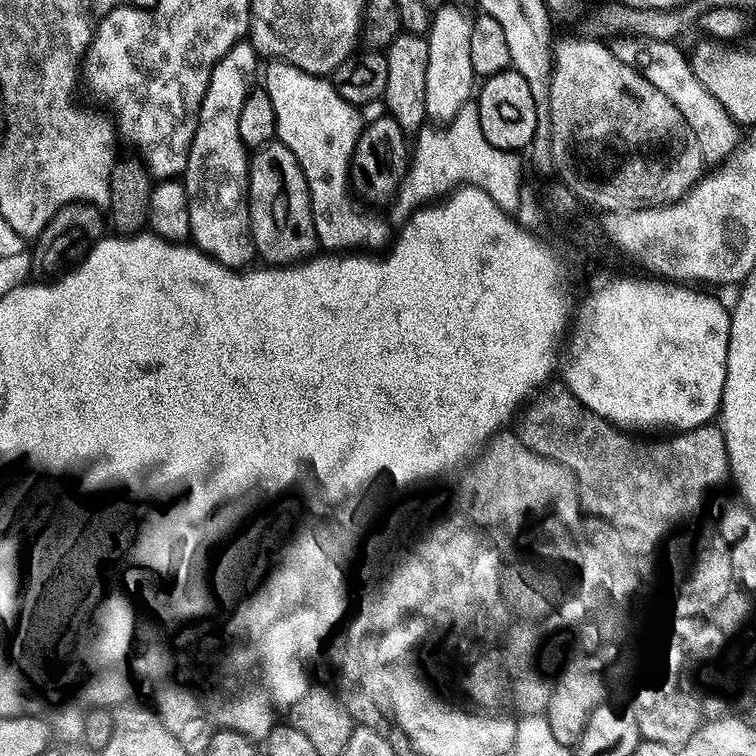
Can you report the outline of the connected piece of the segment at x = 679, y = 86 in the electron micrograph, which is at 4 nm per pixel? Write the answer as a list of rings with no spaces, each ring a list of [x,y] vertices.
[[[621,36],[613,39],[610,44],[612,52],[622,62],[634,65],[646,79],[658,86],[658,90],[662,90],[662,94],[666,94],[666,98],[670,98],[670,102],[674,102],[674,106],[678,106],[685,124],[688,125],[691,139],[694,144],[696,140],[701,154],[711,162],[723,161],[741,143],[741,129],[731,114],[692,73],[689,57],[680,53],[676,46],[667,40],[642,40],[638,36]]]

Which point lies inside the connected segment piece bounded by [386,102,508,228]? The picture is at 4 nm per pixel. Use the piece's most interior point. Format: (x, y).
(447, 158)

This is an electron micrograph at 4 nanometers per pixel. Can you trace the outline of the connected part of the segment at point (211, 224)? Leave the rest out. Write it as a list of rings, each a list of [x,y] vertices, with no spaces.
[[[237,42],[212,67],[206,94],[200,103],[190,158],[184,167],[182,183],[188,195],[190,240],[212,260],[227,268],[243,269],[254,260],[252,231],[248,225],[249,149],[238,134],[242,102],[258,80],[258,57],[250,42]]]

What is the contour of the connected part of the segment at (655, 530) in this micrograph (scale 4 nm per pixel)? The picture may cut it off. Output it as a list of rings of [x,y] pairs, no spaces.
[[[560,382],[549,383],[525,403],[514,431],[528,448],[572,471],[589,517],[601,516],[601,521],[614,528],[636,532],[636,536],[644,536],[644,544],[664,540],[664,532],[672,524],[688,520],[700,504],[710,504],[711,492],[730,476],[724,429],[715,423],[685,428],[669,435],[669,440],[643,444],[591,412]]]

